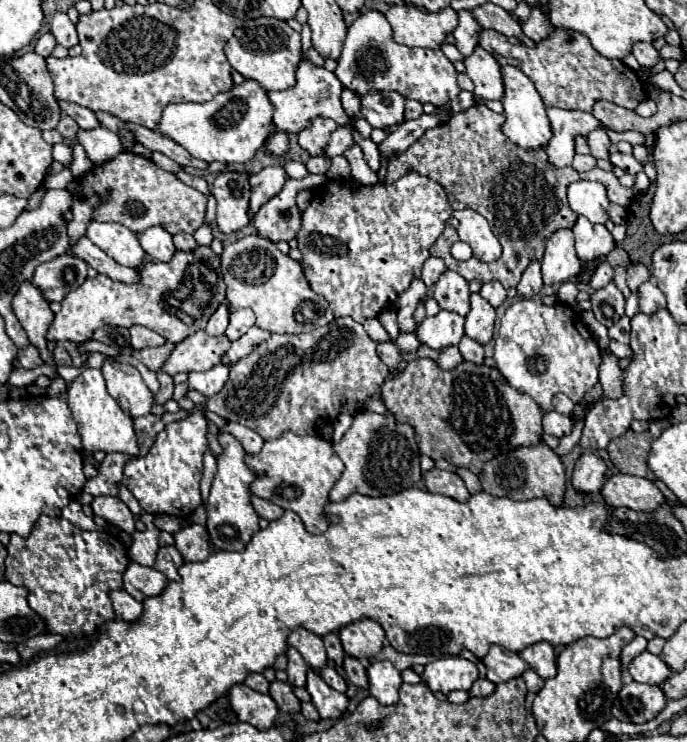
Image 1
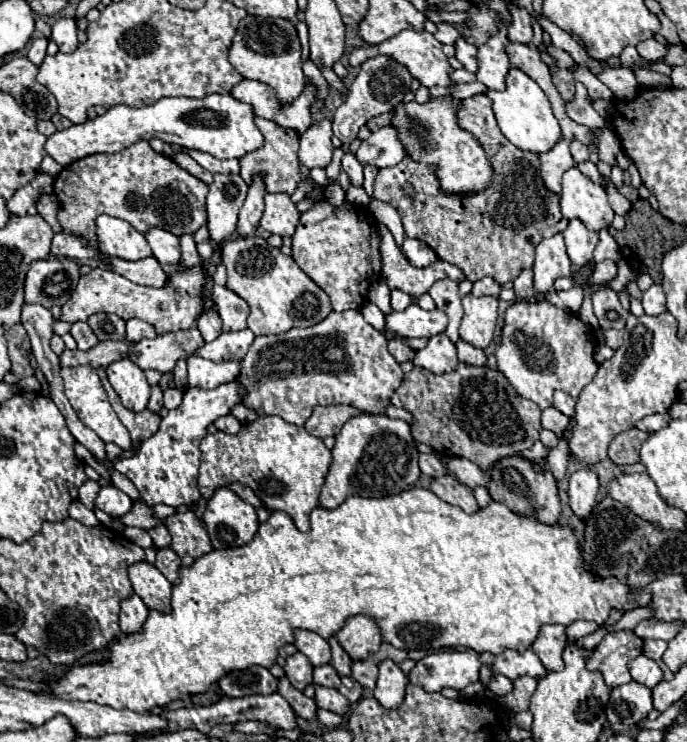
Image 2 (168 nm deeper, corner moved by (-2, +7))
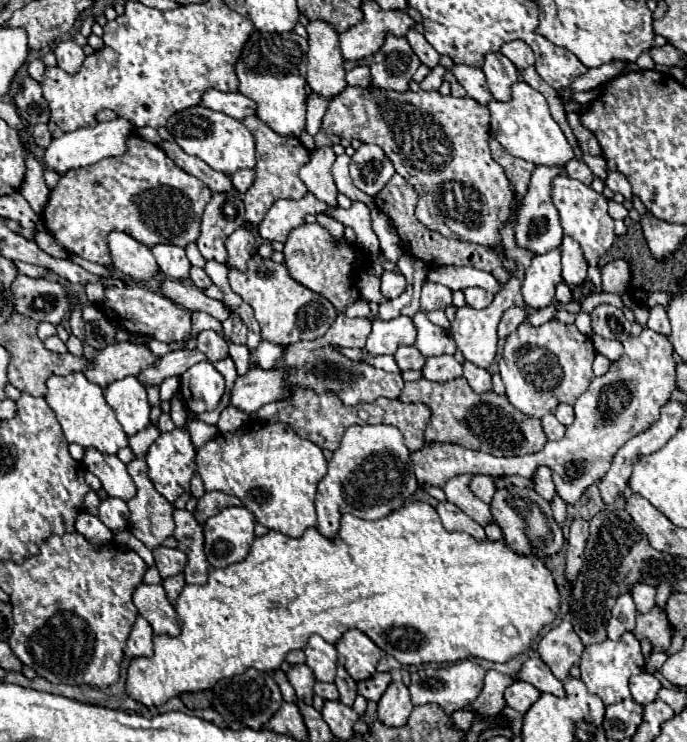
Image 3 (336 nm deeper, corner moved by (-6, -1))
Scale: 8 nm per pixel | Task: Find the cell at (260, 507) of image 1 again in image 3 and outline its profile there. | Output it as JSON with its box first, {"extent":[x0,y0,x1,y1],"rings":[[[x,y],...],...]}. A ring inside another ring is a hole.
{"extent":[194,492,242,524],"rings":[[[206,492],[198,500],[198,506],[196,506],[194,516],[198,518],[198,522],[204,524],[210,516],[218,514],[222,508],[228,508],[228,506],[242,506],[242,500],[238,500],[236,496],[224,494],[224,492]]]}

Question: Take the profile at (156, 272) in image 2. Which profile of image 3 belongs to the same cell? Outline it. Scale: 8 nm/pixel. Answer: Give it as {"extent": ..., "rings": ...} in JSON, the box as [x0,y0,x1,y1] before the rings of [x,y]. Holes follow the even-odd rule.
{"extent":[160,278,230,322],"rings":[[[164,278],[162,284],[160,284],[160,292],[162,292],[166,298],[170,298],[172,302],[176,302],[176,304],[180,304],[182,308],[190,310],[190,312],[202,310],[202,312],[208,312],[210,316],[218,318],[220,322],[224,322],[224,320],[230,316],[228,308],[226,308],[222,302],[208,298],[208,296],[206,296],[202,290],[198,290],[196,286],[188,286],[188,284],[180,282],[180,280],[174,280],[174,282],[172,282],[172,280]]]}

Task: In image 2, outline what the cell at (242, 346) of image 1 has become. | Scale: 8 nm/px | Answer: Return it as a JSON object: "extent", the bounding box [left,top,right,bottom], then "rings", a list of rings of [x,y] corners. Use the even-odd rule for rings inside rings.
{"extent":[194,328,254,362],"rings":[[[246,328],[246,330],[238,330],[238,332],[222,332],[216,340],[200,346],[194,356],[200,358],[208,358],[212,362],[226,362],[226,360],[236,360],[236,358],[244,358],[250,344],[254,342],[254,334]]]}

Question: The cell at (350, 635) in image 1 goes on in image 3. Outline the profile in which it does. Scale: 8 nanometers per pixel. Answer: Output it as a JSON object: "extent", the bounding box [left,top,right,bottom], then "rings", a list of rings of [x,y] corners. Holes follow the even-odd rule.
{"extent":[336,630,380,682],"rings":[[[348,630],[336,644],[338,662],[348,670],[348,674],[358,682],[370,678],[376,672],[376,664],[380,660],[380,648],[362,632]]]}

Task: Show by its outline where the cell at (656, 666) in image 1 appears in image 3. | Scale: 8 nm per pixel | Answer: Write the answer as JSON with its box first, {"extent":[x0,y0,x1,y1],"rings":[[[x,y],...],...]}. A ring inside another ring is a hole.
{"extent":[630,672,662,704],"rings":[[[640,672],[634,678],[630,678],[630,692],[632,698],[640,704],[648,704],[654,702],[658,696],[658,690],[662,688],[662,684],[650,674],[650,672]]]}

